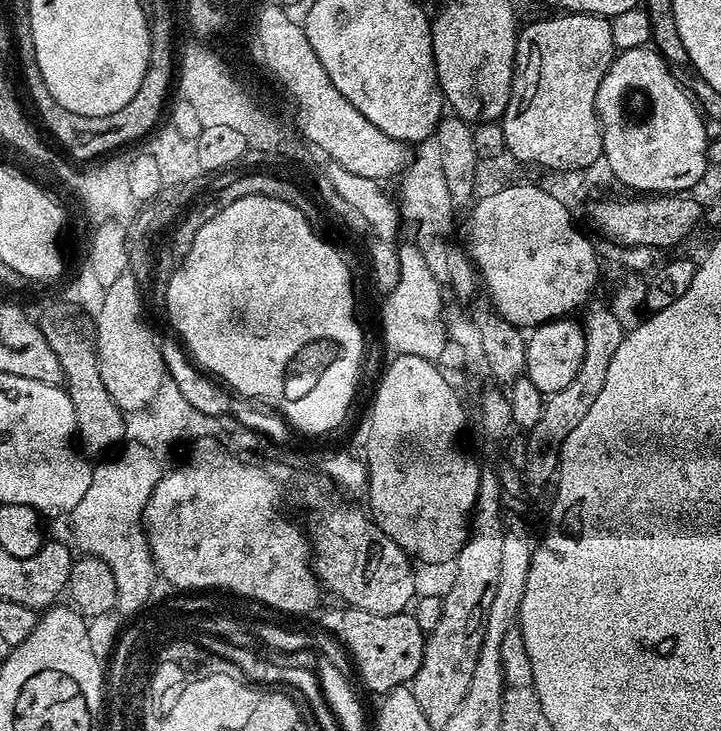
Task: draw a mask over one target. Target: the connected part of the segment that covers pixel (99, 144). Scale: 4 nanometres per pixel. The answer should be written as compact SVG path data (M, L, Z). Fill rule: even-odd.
M156 32L156 38L151 38L148 74L144 77L139 96L130 101L122 112L106 114L105 116L79 116L70 110L66 110L66 106L62 106L52 97L44 79L38 74L33 75L33 78L28 82L28 92L32 95L37 110L40 111L41 121L39 120L39 123L46 129L47 135L49 137L52 135L74 159L90 160L86 162L107 157L117 150L124 150L120 148L134 143L135 140L142 139L145 135L144 140L160 124L158 123L160 115L166 112L164 103L167 105L170 100L170 89L174 84L173 44L172 36L164 36L164 32ZM46 127L48 127L48 130ZM95 156L98 157L95 158Z

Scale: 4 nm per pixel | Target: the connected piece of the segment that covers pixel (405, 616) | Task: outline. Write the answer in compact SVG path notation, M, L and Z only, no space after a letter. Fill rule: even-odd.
M353 608L343 609L340 616L339 639L347 649L354 665L354 672L372 692L387 694L395 688L405 687L422 666L422 654L426 634L412 617L411 611L398 614L370 614L370 610Z

